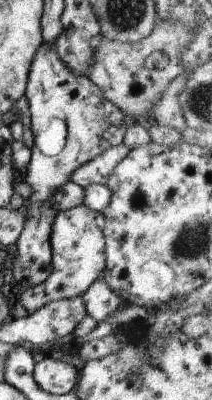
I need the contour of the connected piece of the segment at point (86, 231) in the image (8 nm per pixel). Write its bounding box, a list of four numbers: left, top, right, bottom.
[16,204,105,312]

